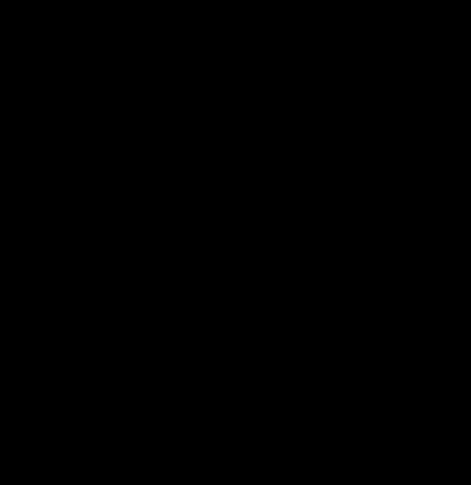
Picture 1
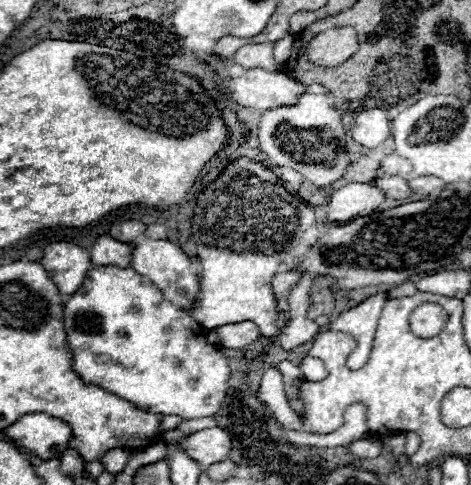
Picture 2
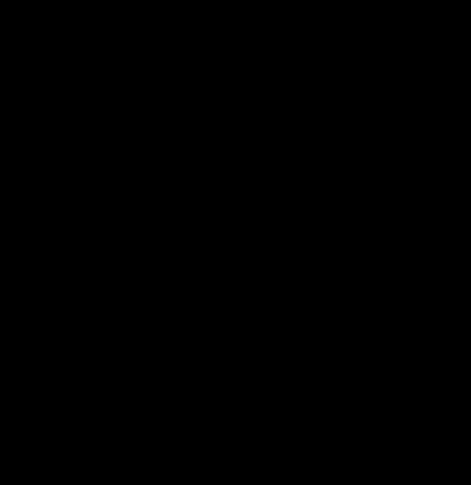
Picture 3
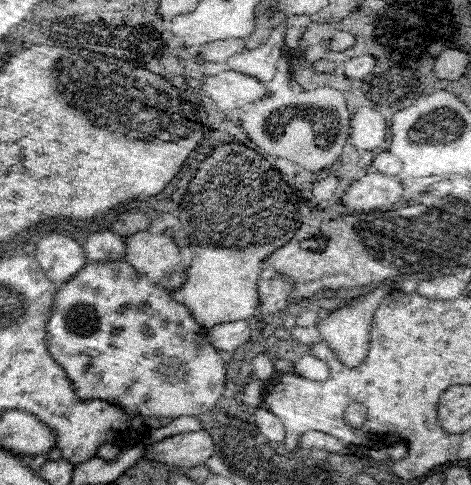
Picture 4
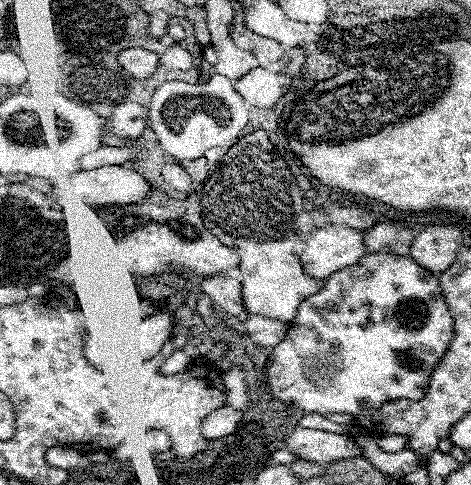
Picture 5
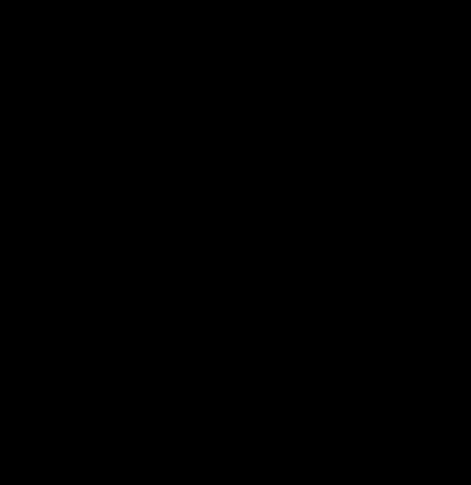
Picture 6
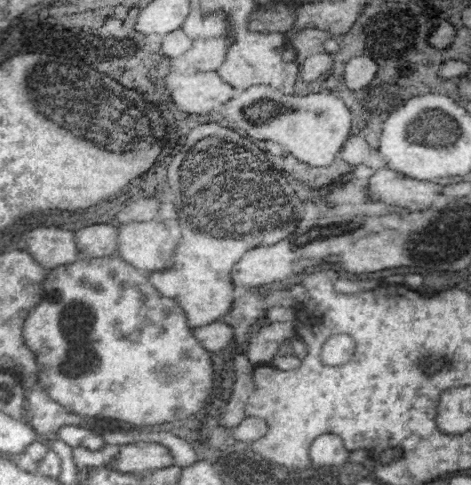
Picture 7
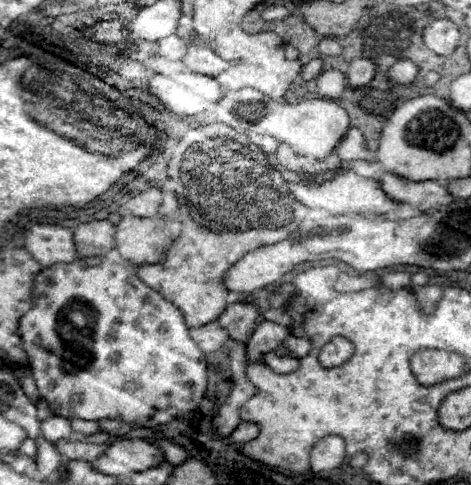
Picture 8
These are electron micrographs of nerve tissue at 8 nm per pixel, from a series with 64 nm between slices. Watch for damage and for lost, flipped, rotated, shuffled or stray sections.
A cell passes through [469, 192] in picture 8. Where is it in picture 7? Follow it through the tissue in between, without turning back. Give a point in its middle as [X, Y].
[460, 190]

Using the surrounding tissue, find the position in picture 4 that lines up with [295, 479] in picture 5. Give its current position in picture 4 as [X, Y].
[196, 484]

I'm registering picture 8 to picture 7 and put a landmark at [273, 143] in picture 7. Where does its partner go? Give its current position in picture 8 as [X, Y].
[273, 143]

